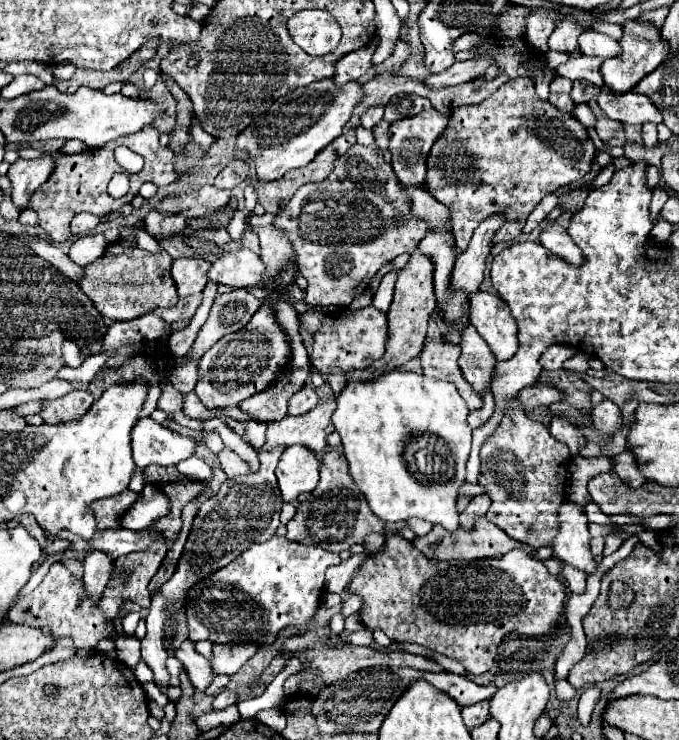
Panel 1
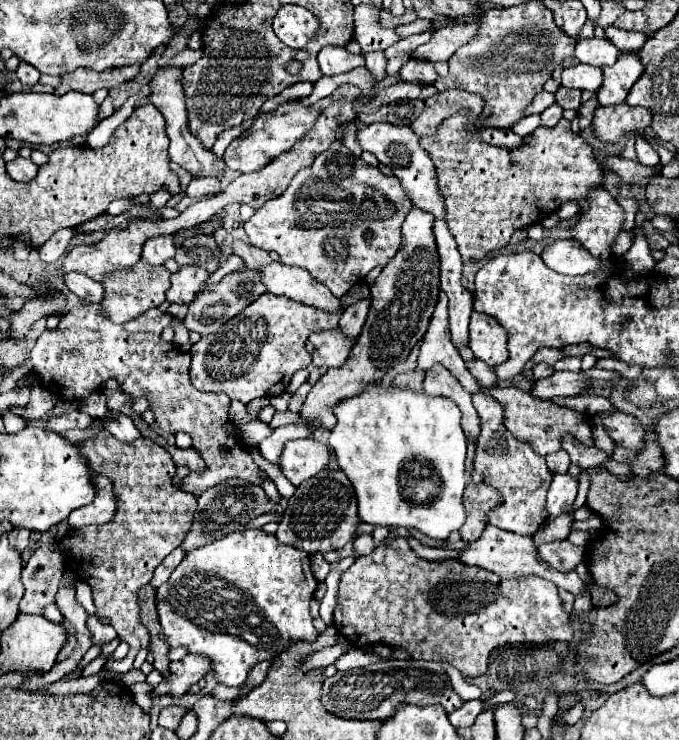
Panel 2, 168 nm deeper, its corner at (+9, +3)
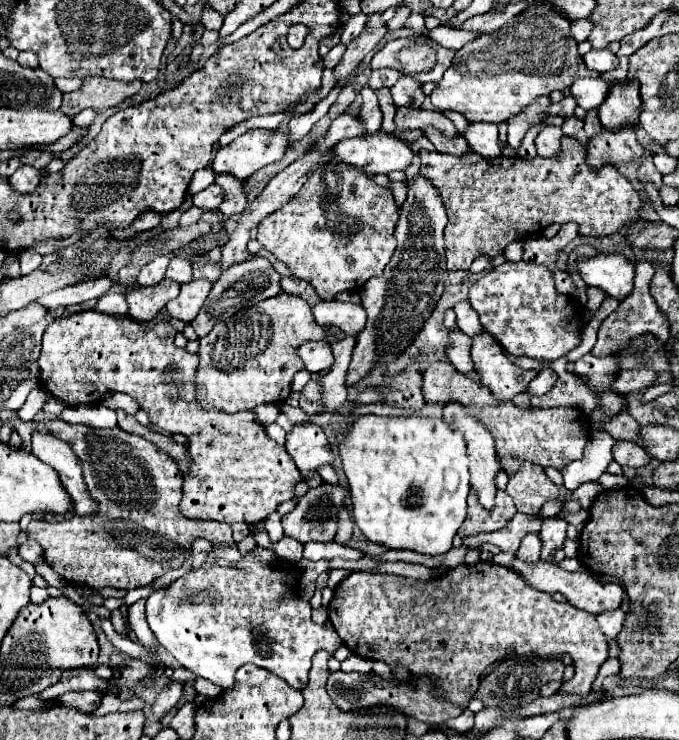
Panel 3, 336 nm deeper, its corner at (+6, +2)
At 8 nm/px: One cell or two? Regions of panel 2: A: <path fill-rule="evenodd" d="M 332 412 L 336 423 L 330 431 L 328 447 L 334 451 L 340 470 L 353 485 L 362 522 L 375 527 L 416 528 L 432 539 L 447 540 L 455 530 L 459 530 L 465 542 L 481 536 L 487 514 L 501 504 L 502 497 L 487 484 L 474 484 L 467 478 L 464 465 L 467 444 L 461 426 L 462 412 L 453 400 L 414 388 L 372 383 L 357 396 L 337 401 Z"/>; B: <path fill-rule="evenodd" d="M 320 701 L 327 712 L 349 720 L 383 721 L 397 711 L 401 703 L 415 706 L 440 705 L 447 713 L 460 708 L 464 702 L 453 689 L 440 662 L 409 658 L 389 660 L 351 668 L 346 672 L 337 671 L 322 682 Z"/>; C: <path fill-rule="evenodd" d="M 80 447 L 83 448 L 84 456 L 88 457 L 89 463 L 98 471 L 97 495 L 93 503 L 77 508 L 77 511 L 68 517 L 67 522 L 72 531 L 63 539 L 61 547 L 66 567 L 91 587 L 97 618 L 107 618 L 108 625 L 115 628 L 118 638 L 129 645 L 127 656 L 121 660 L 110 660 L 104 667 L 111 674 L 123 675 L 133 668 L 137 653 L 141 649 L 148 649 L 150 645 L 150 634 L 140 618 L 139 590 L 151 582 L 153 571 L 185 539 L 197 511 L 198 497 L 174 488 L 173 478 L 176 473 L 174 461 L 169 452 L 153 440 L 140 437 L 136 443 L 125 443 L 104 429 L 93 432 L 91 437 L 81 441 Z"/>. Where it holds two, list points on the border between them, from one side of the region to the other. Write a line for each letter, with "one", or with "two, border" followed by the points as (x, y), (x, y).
A: two, border (469, 480), (465, 485), (462, 496), (465, 519), (460, 529)
B: one
C: two, border (98, 474), (106, 475), (112, 482), (117, 506), (115, 515), (110, 522), (72, 530)

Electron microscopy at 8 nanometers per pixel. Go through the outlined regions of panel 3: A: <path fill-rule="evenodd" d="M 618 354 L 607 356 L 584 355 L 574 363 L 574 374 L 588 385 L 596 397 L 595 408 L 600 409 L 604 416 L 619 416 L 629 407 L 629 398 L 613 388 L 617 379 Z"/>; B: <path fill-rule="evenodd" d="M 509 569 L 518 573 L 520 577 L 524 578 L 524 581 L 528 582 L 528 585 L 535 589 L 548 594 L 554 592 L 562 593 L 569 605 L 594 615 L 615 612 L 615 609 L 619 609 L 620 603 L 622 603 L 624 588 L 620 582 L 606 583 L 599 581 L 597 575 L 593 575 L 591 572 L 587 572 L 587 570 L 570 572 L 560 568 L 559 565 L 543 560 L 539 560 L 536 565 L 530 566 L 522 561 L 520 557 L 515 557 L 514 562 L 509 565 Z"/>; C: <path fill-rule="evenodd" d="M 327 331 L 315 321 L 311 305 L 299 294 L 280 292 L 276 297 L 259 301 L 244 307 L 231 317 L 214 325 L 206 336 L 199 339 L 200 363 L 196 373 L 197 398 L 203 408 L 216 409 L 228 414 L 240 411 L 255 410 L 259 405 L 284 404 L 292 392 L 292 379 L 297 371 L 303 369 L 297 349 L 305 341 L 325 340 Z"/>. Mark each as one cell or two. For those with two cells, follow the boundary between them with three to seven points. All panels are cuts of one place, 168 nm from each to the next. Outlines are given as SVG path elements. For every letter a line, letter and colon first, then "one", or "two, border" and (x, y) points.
A: one
B: one
C: one

